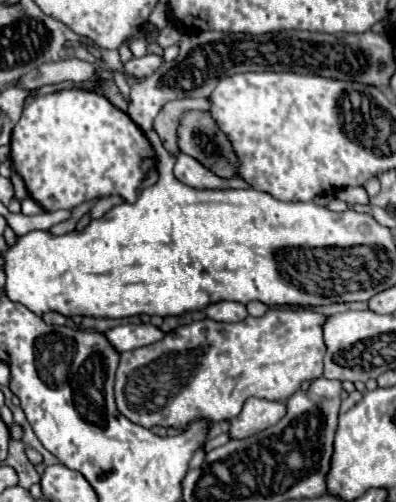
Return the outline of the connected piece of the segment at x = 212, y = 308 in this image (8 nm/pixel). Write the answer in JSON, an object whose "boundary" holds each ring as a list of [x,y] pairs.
{"boundary":[[[221,300],[221,302],[213,302],[205,308],[207,318],[215,320],[215,322],[239,322],[247,316],[247,308],[241,302],[229,302],[229,300]]]}

